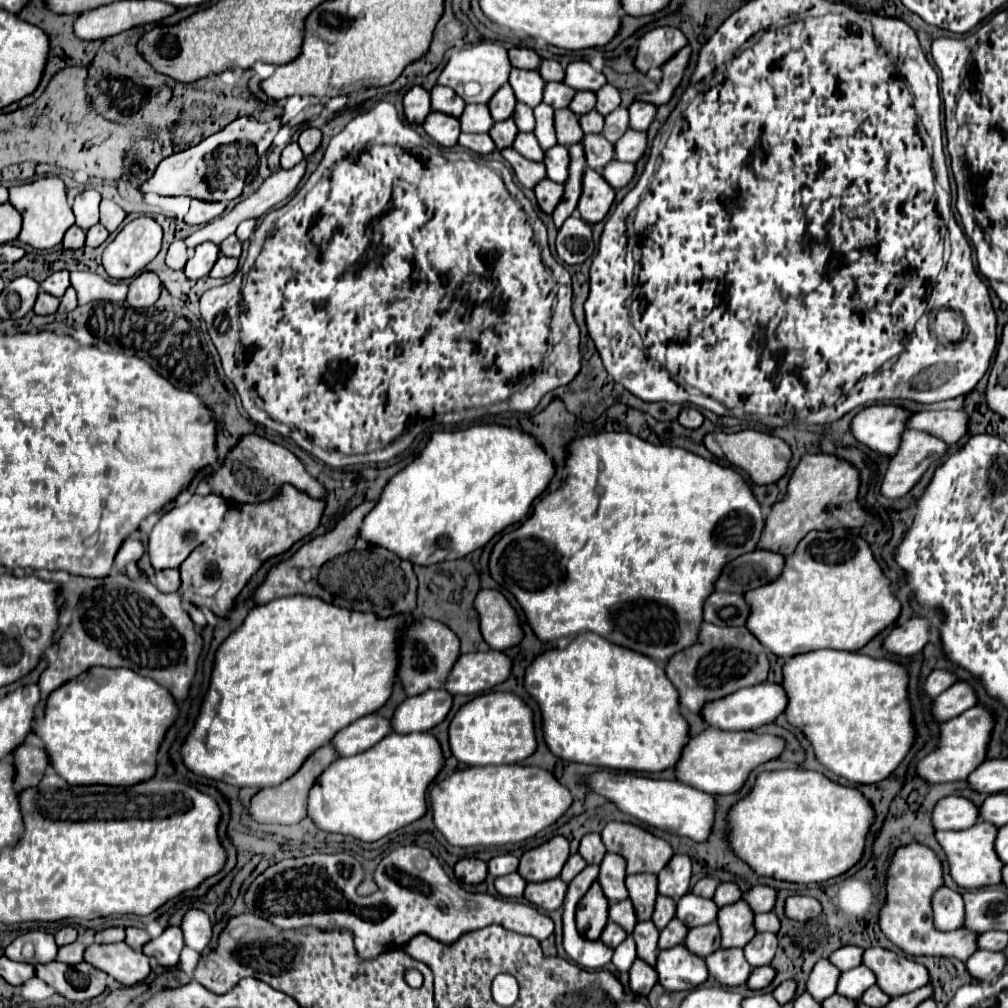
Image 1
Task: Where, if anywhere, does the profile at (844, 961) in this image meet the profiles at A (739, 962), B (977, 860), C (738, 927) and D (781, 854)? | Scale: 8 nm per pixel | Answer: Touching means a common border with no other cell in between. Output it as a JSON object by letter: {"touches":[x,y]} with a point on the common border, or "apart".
{"A":"apart","B":"apart","C":"apart","D":"apart"}

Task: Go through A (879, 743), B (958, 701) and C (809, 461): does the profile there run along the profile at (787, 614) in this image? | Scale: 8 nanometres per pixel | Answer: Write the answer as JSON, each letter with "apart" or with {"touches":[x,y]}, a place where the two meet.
{"A":{"touches":[821,649]},"B":"apart","C":{"touches":[817,530]}}

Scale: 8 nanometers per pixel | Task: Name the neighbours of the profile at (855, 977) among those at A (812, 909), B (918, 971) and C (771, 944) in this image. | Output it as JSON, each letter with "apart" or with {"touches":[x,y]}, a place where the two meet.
{"A":"apart","B":{"touches":[872,971]},"C":"apart"}

